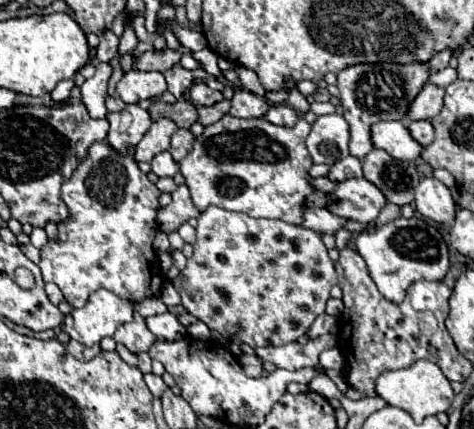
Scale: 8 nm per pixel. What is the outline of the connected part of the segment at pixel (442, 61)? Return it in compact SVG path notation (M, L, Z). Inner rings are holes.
M444 49L444 51L436 53L436 57L432 57L432 59L428 61L428 65L430 65L430 69L436 73L436 71L440 71L440 69L448 67L450 57L452 57L452 49Z

